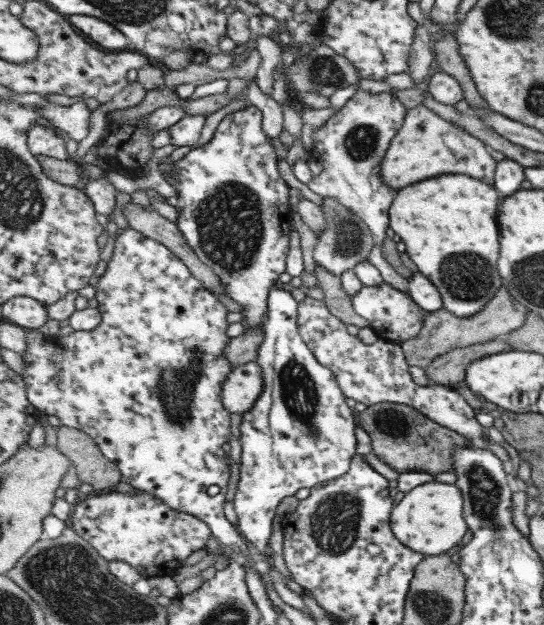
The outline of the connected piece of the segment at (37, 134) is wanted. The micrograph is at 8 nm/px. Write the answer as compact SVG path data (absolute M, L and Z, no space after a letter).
M41 125L33 126L28 133L28 147L35 155L49 156L55 159L70 159L66 140L66 136L57 137L53 128Z

